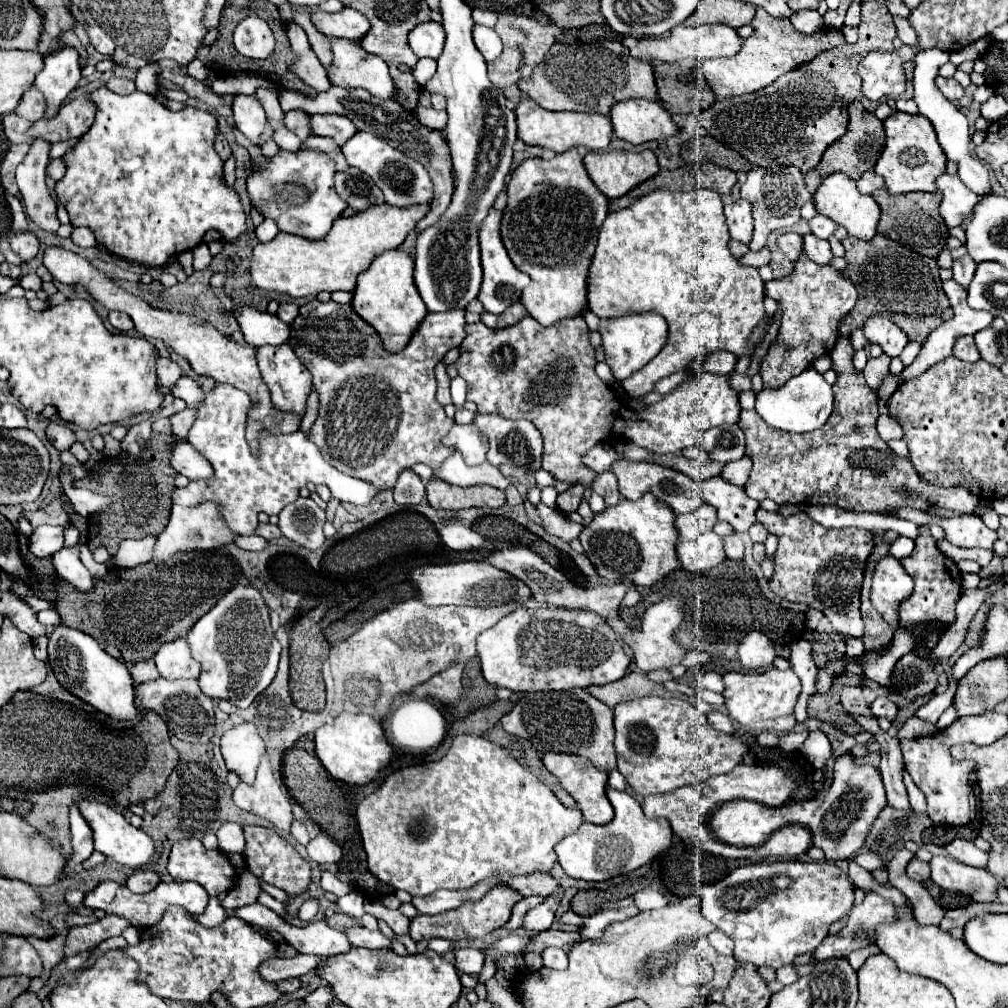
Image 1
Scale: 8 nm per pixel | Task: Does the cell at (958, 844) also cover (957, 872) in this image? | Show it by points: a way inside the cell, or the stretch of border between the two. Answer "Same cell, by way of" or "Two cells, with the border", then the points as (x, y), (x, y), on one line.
Two cells, with the border (946, 856), (952, 857), (953, 859), (956, 859), (957, 861), (960, 861), (961, 863), (964, 863), (968, 866), (986, 868)

